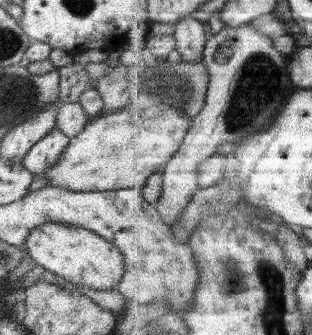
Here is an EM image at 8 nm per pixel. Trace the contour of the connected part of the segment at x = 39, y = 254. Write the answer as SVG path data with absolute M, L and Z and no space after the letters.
M44 223L34 227L26 239L27 251L47 271L77 286L104 291L115 289L124 275L124 258L120 249L100 235L85 228L64 223Z

